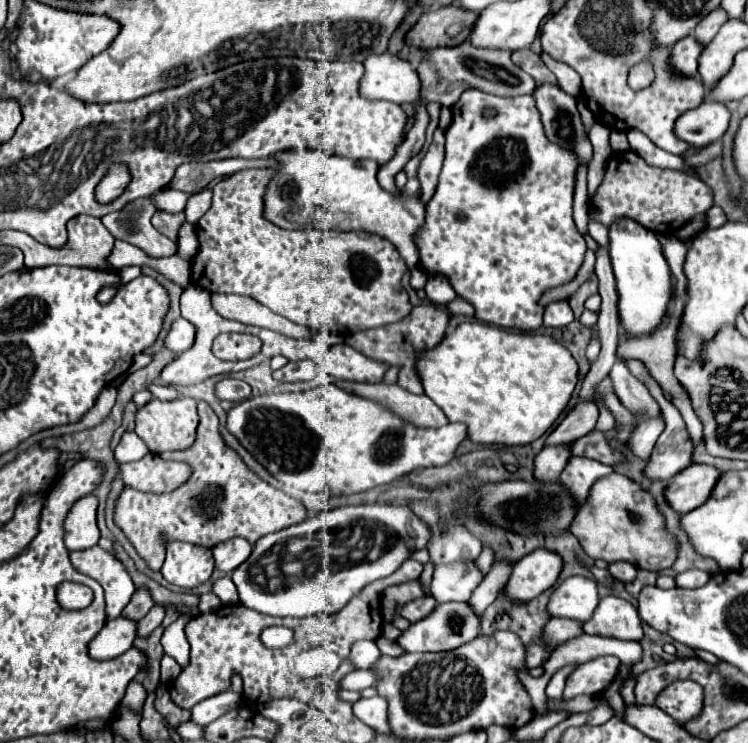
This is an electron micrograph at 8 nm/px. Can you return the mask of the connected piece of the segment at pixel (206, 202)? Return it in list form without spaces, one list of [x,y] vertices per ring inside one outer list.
[[[200,192],[200,194],[194,194],[190,200],[188,200],[188,204],[186,204],[186,220],[192,224],[192,226],[196,226],[198,224],[198,220],[202,218],[202,214],[210,208],[210,204],[212,204],[212,192]]]

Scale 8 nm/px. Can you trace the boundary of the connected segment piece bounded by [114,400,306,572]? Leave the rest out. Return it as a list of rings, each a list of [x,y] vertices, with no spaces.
[[[202,400],[198,402],[198,414],[198,438],[192,448],[184,452],[160,454],[164,460],[182,460],[190,464],[190,478],[170,494],[148,494],[124,486],[116,500],[114,524],[124,532],[150,570],[156,572],[164,562],[164,544],[160,534],[166,534],[168,540],[184,540],[206,548],[212,548],[218,542],[230,540],[234,536],[256,544],[262,536],[294,526],[306,518],[302,502],[260,480],[242,462],[242,458],[222,442],[218,434],[218,416]]]

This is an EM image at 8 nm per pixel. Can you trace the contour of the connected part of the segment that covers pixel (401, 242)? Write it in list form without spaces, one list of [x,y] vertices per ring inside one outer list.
[[[288,150],[288,152],[276,152],[270,158],[276,162],[276,166],[274,166],[274,178],[266,186],[266,194],[264,194],[266,220],[286,230],[300,230],[300,228],[314,228],[314,218],[316,218],[318,230],[338,230],[338,232],[358,230],[358,232],[378,234],[390,240],[398,248],[400,256],[404,256],[408,270],[418,266],[418,252],[416,252],[416,244],[412,244],[412,232],[416,232],[416,228],[420,228],[420,220],[424,220],[422,198],[406,196],[406,194],[394,196],[388,190],[384,190],[376,180],[378,174],[376,162],[372,160],[352,162],[338,156],[326,156],[324,152],[318,150],[306,150],[306,152]]]

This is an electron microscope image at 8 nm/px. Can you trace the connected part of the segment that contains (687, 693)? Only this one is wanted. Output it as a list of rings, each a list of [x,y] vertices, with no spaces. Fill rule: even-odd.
[[[680,680],[664,688],[666,692],[658,696],[656,706],[664,708],[668,714],[672,714],[680,724],[696,716],[702,708],[702,690],[700,684]]]

